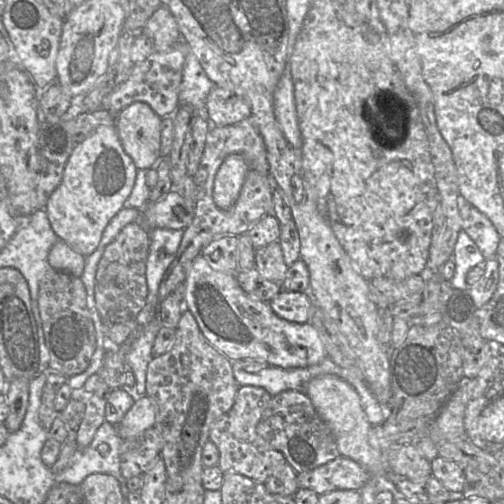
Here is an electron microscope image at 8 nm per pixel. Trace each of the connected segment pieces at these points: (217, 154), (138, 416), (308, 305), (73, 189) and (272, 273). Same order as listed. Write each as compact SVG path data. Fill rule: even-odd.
M252 119L223 127L211 126L207 133L203 154L194 176L194 217L184 229L183 237L174 259L165 272L158 290L158 304L185 282L192 261L201 249L212 240L222 236L246 234L260 219L273 213L274 182L269 172L264 140ZM231 154L241 155L248 165L248 173L235 204L228 210L218 208L213 200L216 173L224 159Z
M143 395L135 401L116 428L122 439L128 439L148 428L154 428L155 422L155 402L148 395Z
M282 290L270 302L280 318L294 323L308 323L312 317L314 301L309 292Z
M115 125L99 126L78 143L65 165L60 185L44 209L58 238L85 257L92 254L110 220L124 207L137 171L121 145Z
M278 241L255 250L255 268L269 281L279 284L284 281L288 265Z

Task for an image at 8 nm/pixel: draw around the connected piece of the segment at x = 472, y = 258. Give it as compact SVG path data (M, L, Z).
M464 230L458 234L452 260L455 262L455 274L449 281L450 285L462 291L469 290L469 285L466 283L467 273L477 265L484 265L485 258Z

